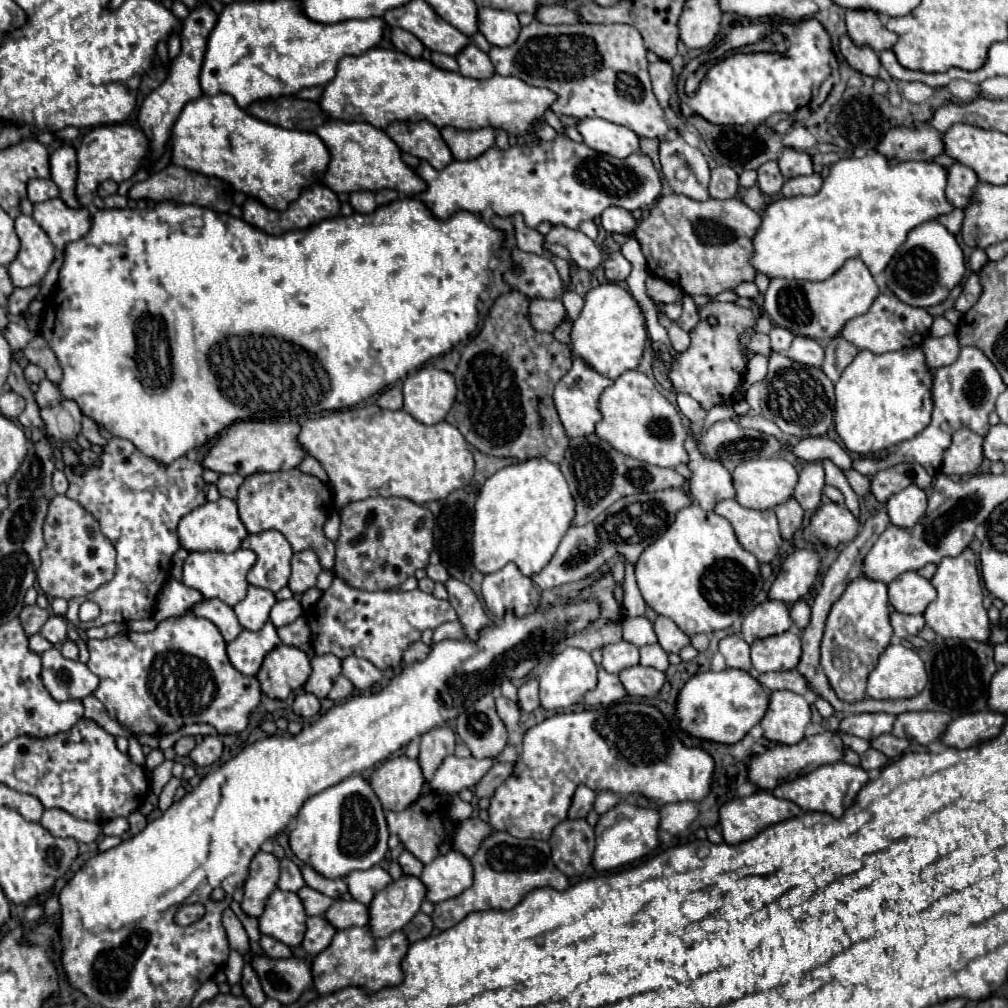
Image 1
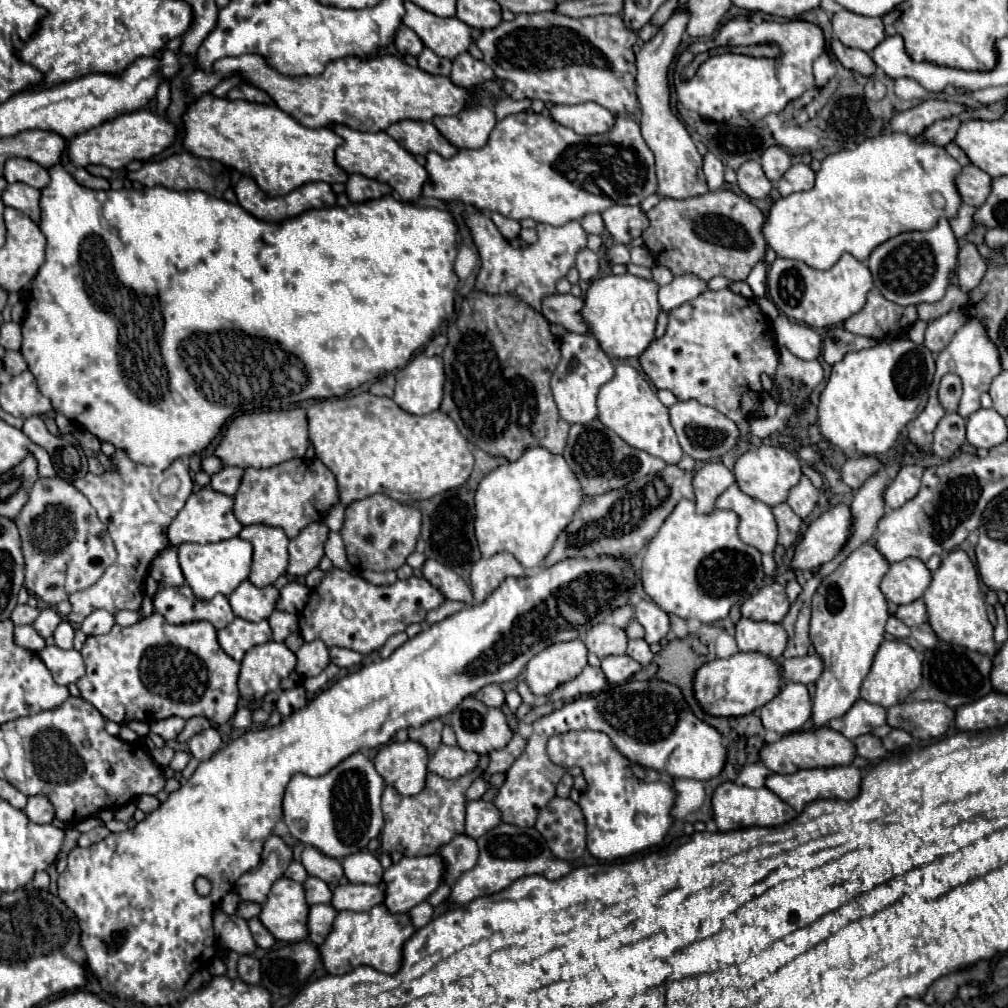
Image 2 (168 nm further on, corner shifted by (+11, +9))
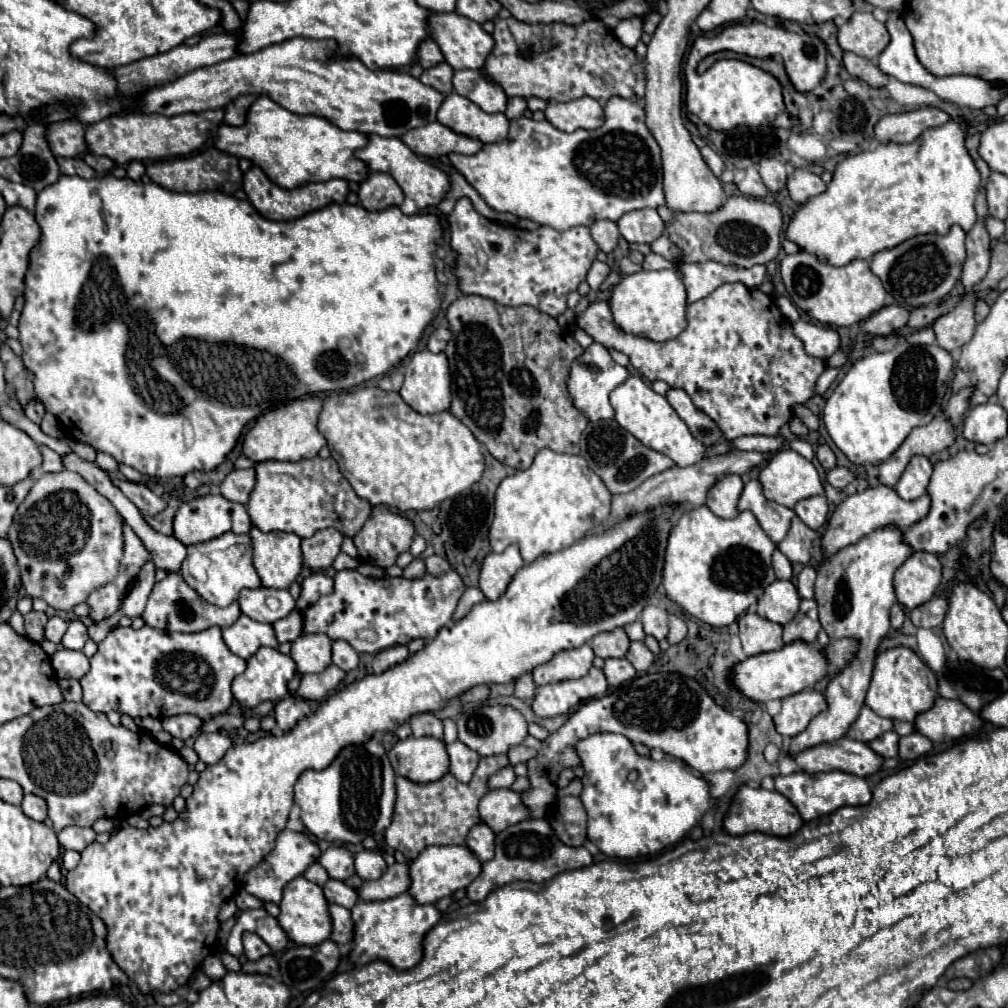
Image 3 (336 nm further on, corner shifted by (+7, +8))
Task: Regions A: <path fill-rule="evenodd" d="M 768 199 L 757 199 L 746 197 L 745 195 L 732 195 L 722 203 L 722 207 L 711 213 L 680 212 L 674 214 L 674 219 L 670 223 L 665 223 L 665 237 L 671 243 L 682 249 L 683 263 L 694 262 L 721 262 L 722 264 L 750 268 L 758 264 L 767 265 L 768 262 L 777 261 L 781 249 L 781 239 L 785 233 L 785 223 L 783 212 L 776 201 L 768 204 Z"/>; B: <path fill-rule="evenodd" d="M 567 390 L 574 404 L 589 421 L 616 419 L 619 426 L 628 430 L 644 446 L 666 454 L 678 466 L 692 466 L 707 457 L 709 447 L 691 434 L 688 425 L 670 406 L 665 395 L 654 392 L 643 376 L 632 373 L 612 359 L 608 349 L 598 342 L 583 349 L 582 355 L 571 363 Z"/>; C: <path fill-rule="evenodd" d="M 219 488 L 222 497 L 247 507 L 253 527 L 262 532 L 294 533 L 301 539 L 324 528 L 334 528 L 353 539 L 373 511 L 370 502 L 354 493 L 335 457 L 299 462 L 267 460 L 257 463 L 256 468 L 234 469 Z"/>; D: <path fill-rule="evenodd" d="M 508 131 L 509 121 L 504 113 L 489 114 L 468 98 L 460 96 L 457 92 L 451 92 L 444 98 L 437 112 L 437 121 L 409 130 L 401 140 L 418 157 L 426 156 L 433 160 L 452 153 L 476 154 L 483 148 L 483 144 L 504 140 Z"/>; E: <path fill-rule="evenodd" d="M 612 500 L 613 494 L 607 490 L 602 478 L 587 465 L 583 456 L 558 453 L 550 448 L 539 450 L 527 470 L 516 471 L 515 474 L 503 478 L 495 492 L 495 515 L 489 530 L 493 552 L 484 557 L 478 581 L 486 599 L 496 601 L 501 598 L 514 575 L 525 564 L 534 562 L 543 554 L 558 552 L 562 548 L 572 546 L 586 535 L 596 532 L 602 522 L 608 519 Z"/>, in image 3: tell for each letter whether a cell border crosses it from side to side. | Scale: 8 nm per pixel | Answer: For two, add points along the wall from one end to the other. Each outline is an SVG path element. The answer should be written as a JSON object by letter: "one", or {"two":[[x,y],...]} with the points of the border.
{"A":"one","B":{"two":[[632,374],[608,396],[609,404],[614,411],[614,418]]},"C":{"two":[[256,468],[256,483],[249,494],[247,506]]},"D":{"two":[[436,121],[447,125],[457,133],[475,137],[483,143]]},"E":{"two":[[493,551],[499,552],[508,545],[514,544],[525,563]]}}

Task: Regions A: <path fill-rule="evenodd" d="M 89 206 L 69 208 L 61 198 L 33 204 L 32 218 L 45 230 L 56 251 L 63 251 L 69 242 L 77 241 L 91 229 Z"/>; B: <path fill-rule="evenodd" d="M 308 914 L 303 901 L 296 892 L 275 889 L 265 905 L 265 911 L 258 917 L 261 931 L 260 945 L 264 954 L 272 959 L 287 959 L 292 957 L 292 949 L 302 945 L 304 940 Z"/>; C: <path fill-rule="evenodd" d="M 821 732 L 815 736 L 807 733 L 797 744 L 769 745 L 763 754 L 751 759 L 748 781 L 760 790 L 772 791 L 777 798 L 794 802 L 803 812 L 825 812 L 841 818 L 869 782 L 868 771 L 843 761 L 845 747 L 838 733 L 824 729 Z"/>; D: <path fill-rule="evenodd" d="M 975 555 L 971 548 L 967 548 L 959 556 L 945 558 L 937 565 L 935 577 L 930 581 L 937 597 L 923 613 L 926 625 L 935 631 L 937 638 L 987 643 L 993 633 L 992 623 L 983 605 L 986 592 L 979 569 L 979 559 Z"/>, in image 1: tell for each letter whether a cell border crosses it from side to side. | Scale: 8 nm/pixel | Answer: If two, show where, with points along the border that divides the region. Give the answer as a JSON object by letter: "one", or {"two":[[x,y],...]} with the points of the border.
{"A":"one","B":{"two":[[261,935],[265,934],[274,937],[290,948]]},"C":{"two":[[842,760],[819,765],[799,777],[780,783],[772,791]]},"D":"one"}

